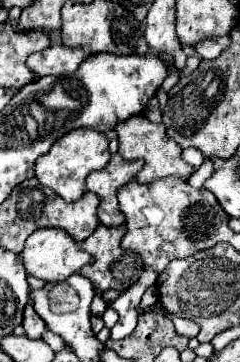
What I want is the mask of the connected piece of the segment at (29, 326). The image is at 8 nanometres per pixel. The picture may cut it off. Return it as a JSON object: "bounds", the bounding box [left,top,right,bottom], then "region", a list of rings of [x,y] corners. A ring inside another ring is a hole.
{"bounds":[23,301,47,339],"region":[[[29,301],[29,305],[25,307],[23,327],[25,327],[25,335],[27,335],[29,339],[41,339],[43,331],[47,329],[47,327],[45,327],[45,323],[43,323],[43,319],[35,313],[35,309],[33,309],[33,303],[31,303],[31,301]]]}

